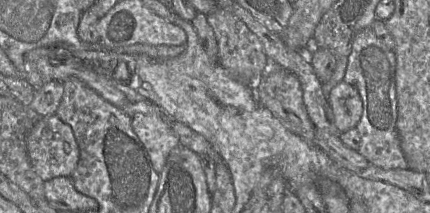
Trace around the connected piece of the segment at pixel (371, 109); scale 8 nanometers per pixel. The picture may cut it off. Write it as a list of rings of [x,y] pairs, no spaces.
[[[372,27],[355,33],[342,81],[357,88],[363,103],[363,113],[356,125],[361,143],[358,152],[373,165],[385,169],[407,169],[408,164],[400,146],[396,128],[396,56],[374,33]]]

